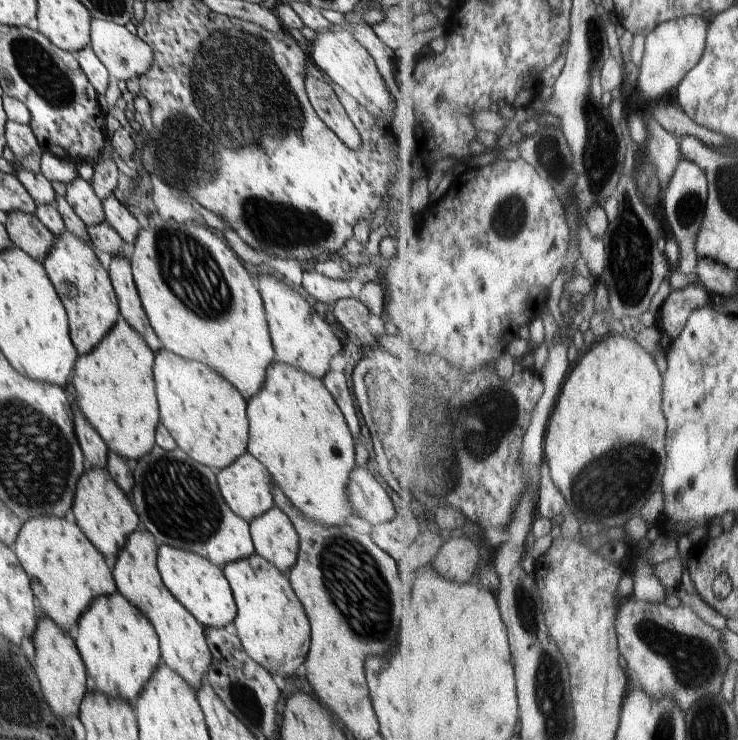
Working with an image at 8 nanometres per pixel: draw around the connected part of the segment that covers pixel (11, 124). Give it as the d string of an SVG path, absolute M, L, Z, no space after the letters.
M7 119L4 134L16 162L20 162L30 172L41 172L42 150L30 125L23 125Z

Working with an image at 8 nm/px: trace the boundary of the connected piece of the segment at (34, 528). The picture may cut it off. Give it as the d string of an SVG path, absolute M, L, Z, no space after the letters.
M58 516L28 518L21 523L12 549L30 578L31 588L43 614L52 618L63 631L76 626L92 600L117 591L113 570L108 568L106 558L74 520Z

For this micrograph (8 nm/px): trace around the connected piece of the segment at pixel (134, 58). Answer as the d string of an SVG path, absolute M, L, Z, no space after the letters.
M91 17L90 44L96 56L102 61L113 80L132 80L140 78L146 70L150 70L154 62L154 52L138 35L132 34L126 26Z

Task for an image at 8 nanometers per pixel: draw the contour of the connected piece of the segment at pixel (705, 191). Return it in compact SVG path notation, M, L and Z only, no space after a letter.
M685 158L679 165L678 172L674 174L671 182L667 184L668 188L665 193L663 208L667 213L665 218L669 221L676 238L682 244L682 266L676 270L682 270L686 274L700 274L702 258L698 252L698 238L700 238L702 226L704 226L709 213L711 184L708 173L700 164Z

